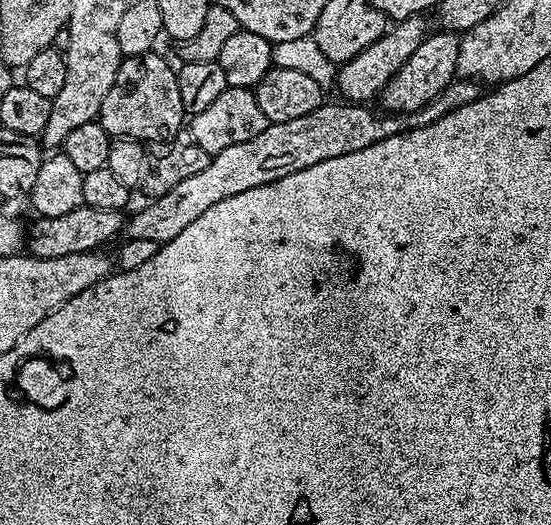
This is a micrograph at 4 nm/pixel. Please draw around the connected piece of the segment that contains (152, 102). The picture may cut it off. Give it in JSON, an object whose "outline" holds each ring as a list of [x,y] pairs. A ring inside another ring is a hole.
{"outline":[[[155,51],[145,52],[142,56],[130,56],[121,59],[120,69],[114,78],[114,86],[110,86],[106,98],[102,98],[98,122],[108,131],[109,136],[117,140],[171,141],[181,135],[180,127],[185,127],[186,113],[182,106],[182,94],[178,94],[177,69],[171,68]]]}

